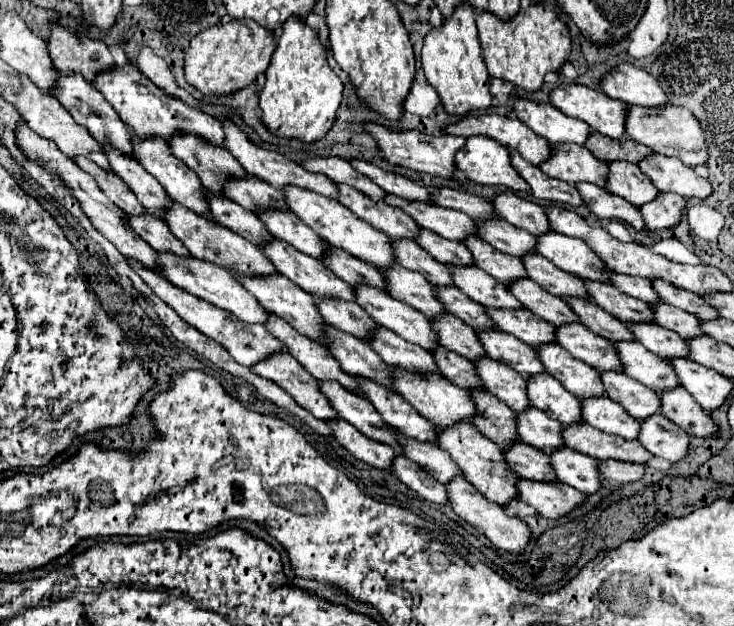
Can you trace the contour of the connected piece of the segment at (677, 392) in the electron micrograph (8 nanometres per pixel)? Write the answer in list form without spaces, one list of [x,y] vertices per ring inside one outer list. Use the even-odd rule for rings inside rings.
[[[674,388],[672,392],[660,394],[662,398],[662,414],[684,428],[690,436],[696,438],[716,438],[718,424],[710,418],[710,414],[694,402],[692,394],[686,388]]]

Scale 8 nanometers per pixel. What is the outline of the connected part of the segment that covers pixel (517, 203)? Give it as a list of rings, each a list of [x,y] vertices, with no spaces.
[[[506,192],[506,194],[496,194],[490,202],[494,204],[496,212],[516,228],[524,228],[534,236],[542,236],[544,232],[552,230],[544,208],[530,200]]]

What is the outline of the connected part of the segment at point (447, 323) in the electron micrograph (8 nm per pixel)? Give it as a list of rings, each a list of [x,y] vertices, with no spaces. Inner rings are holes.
[[[446,316],[446,320],[432,320],[434,330],[438,332],[438,340],[444,348],[458,352],[460,356],[466,356],[470,362],[480,360],[486,356],[486,350],[476,334],[474,328],[464,324],[456,316]]]

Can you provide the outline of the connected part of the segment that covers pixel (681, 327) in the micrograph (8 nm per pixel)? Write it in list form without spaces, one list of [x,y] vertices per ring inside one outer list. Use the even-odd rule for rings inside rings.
[[[658,304],[658,308],[654,308],[654,318],[660,326],[670,328],[674,332],[678,332],[684,340],[692,340],[696,336],[702,336],[704,330],[700,328],[700,318],[696,318],[694,314],[688,314],[676,306],[670,304]]]

